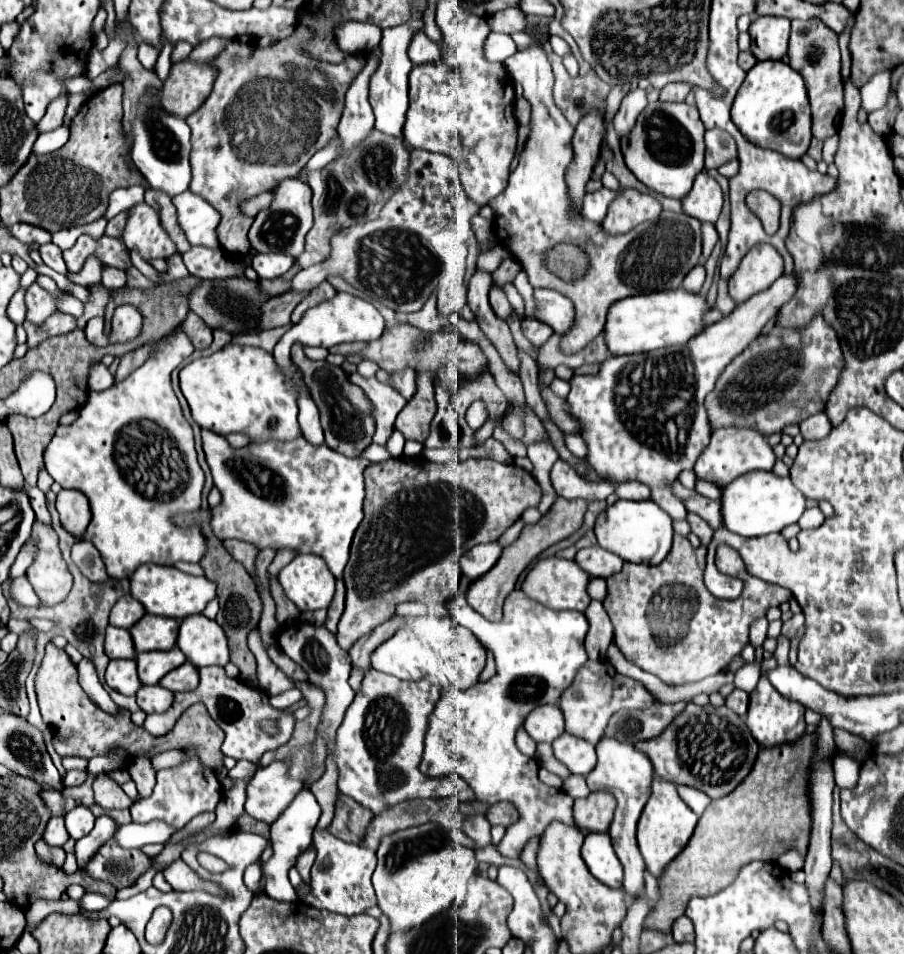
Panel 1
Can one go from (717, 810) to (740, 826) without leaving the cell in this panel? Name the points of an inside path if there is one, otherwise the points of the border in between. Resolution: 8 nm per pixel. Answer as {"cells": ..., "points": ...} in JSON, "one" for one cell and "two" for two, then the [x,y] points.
{"cells":"one","points":[[728,821]]}

